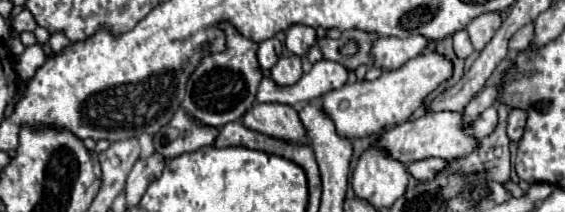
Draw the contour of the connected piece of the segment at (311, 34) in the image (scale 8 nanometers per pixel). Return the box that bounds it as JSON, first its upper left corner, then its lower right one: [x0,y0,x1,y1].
[285,26,315,56]

